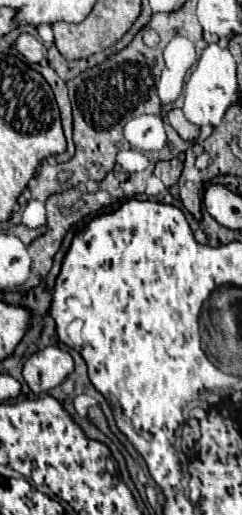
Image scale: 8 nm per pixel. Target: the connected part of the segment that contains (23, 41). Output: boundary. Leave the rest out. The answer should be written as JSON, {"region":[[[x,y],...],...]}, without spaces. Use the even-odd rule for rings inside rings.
{"region":[[[22,33],[18,37],[16,47],[28,59],[28,63],[40,63],[42,59],[46,59],[46,47],[36,37],[32,37],[30,33]]]}

